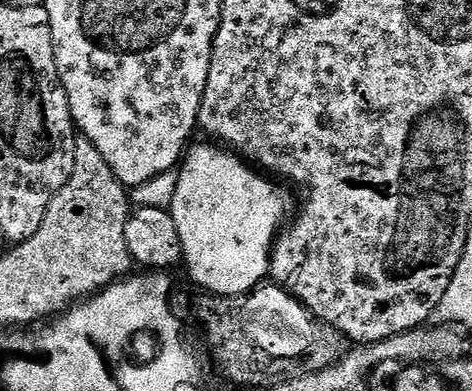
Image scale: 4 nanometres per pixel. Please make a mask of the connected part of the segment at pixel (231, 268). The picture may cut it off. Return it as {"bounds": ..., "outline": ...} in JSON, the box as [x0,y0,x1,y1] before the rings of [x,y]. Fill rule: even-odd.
{"bounds":[171,144,294,297],"outline":[[[194,144],[184,154],[179,165],[178,186],[175,188],[171,212],[175,219],[175,227],[179,227],[183,265],[184,268],[189,268],[194,283],[202,285],[205,288],[202,290],[209,295],[237,297],[240,293],[252,293],[270,276],[269,259],[273,256],[273,242],[277,240],[279,230],[286,224],[294,205],[288,191],[280,189],[276,180],[262,175],[228,148],[208,144]]]}

